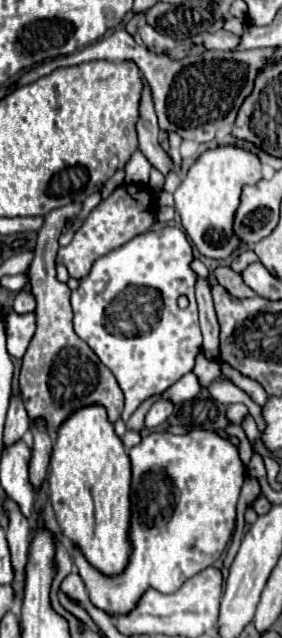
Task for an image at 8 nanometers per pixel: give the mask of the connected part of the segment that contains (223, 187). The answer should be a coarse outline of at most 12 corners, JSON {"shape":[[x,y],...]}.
{"shape":[[205,150],[175,190],[183,228],[203,256],[241,244],[231,230],[259,156]]}

